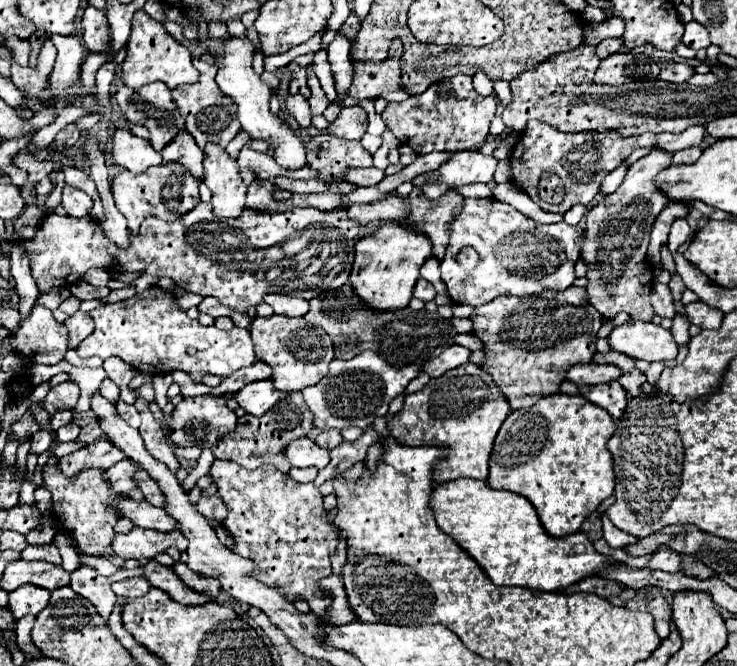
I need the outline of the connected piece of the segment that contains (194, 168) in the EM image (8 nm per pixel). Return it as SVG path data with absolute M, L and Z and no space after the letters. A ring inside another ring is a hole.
M182 132L180 138L176 138L168 148L162 150L164 162L178 162L180 166L186 168L188 174L192 174L196 180L202 182L202 162L204 162L204 152L194 144L192 136Z

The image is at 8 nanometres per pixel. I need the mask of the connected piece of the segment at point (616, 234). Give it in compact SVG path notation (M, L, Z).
M652 148L652 152L634 162L620 188L604 196L584 218L584 244L580 258L586 266L596 266L598 272L588 272L588 304L592 304L604 318L614 318L618 312L630 314L634 320L652 322L654 310L650 304L652 272L646 262L646 248L656 216L668 204L668 198L654 186L654 176L672 164L672 154Z

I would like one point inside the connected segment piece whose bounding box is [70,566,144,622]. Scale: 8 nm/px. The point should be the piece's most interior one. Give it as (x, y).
(86, 581)

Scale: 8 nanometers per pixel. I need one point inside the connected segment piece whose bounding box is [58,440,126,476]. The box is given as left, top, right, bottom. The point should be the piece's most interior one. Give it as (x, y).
(101, 454)

